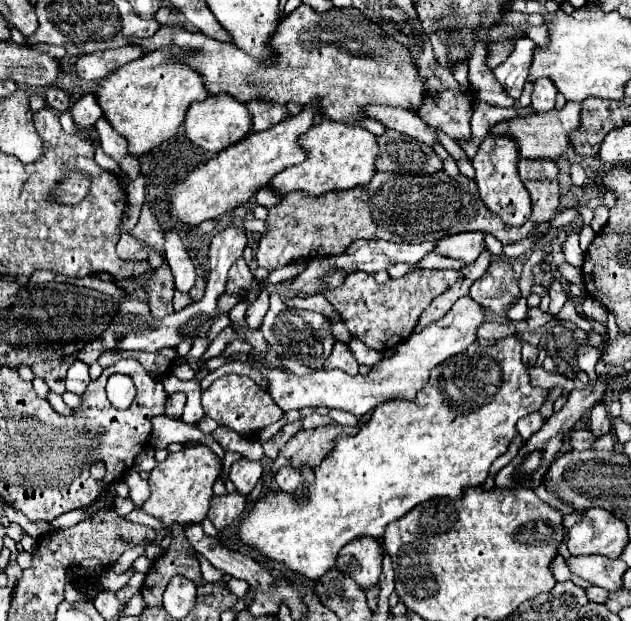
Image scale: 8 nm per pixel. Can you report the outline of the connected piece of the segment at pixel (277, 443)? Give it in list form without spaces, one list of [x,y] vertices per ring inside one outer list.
[[[301,420],[291,422],[291,424],[285,424],[269,442],[263,444],[265,456],[269,456],[271,460],[275,460],[275,456],[277,456],[279,450],[287,444],[287,440],[291,440],[291,436],[295,436],[295,432],[299,432],[299,430],[301,430]]]

